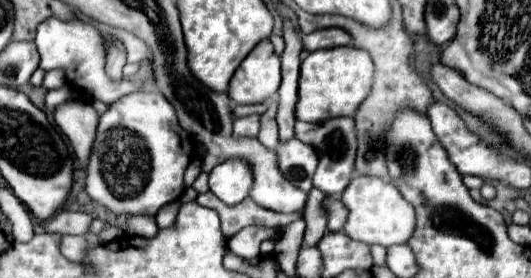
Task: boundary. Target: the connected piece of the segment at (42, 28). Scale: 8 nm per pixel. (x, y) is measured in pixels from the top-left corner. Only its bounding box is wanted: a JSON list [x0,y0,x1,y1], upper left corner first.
[36,19,142,105]

